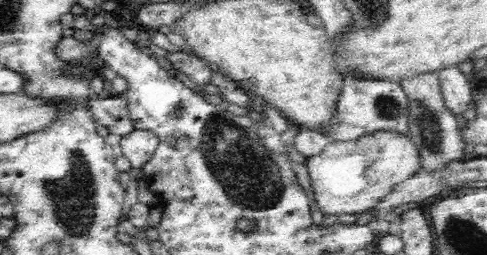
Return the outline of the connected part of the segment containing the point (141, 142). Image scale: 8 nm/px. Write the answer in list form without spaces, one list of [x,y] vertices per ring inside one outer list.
[[[134,130],[120,139],[120,154],[127,157],[131,167],[144,167],[154,157],[160,136],[152,130]]]

